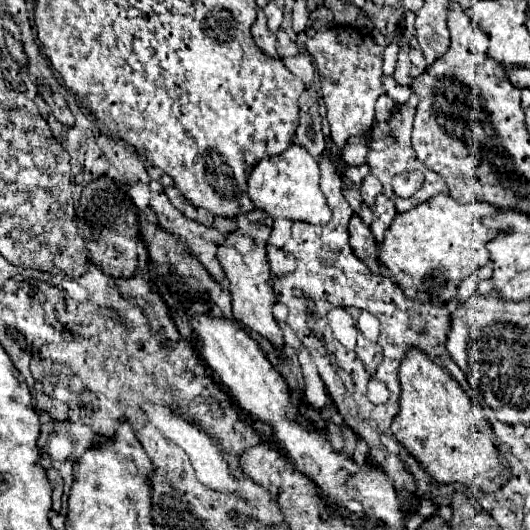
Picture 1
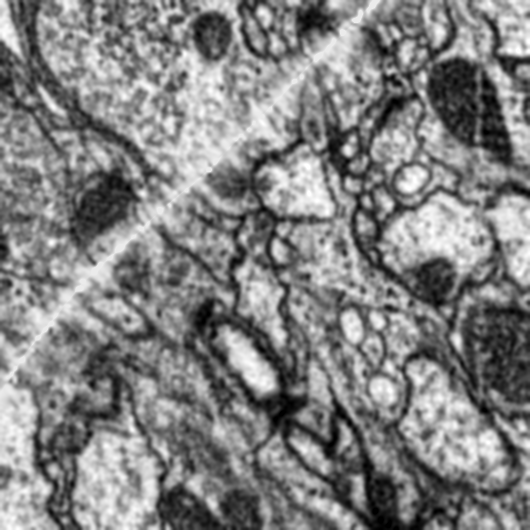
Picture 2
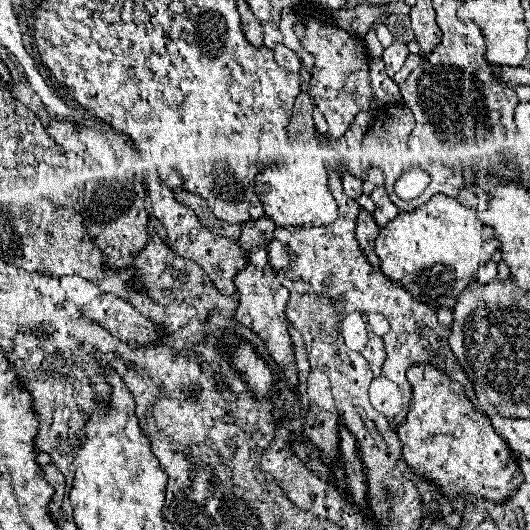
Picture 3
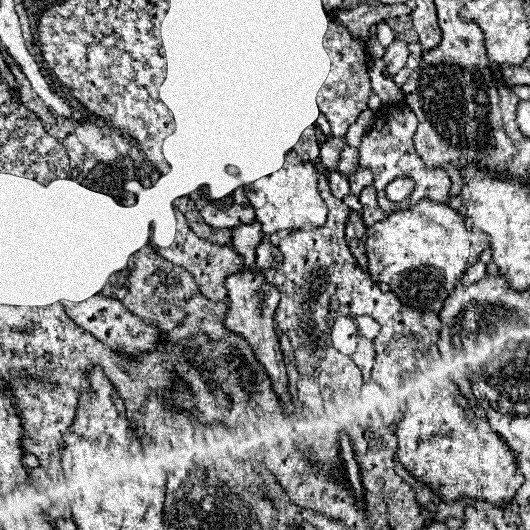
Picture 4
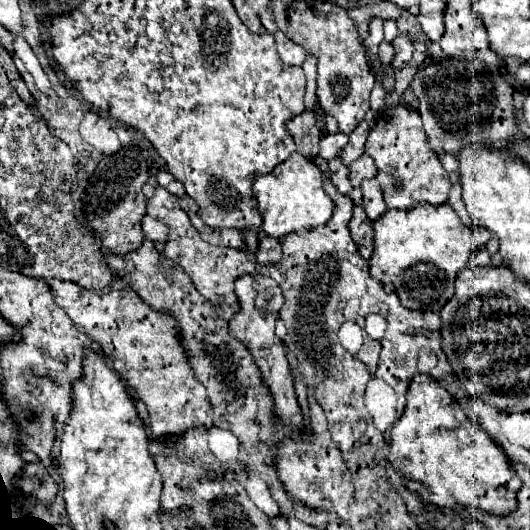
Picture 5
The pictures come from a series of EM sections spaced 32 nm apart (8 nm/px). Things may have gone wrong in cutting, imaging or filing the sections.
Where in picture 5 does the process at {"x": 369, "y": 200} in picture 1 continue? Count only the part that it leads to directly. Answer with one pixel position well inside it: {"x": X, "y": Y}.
{"x": 360, "y": 169}

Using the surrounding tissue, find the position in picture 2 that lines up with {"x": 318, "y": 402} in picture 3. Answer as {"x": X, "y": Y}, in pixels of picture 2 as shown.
{"x": 317, "y": 398}

